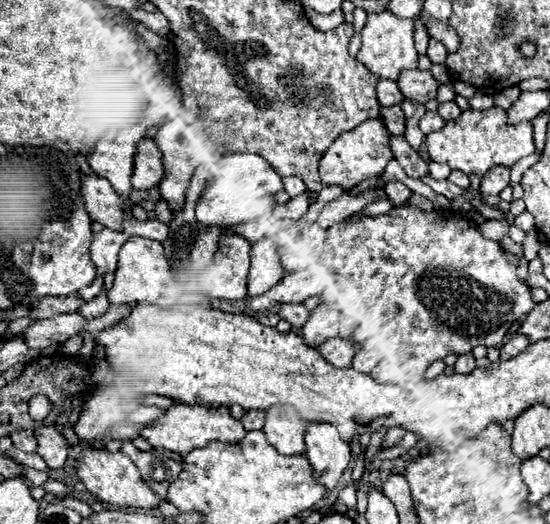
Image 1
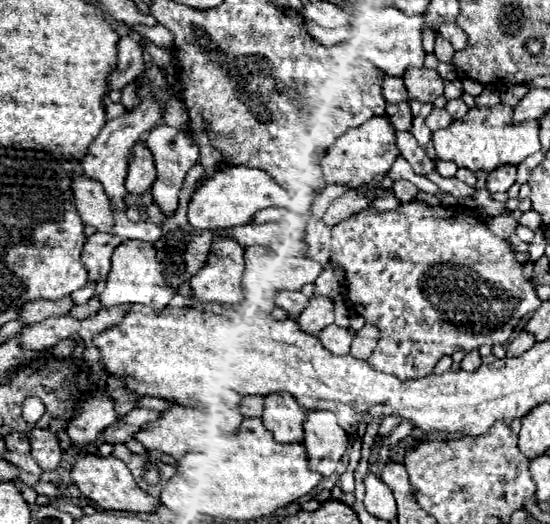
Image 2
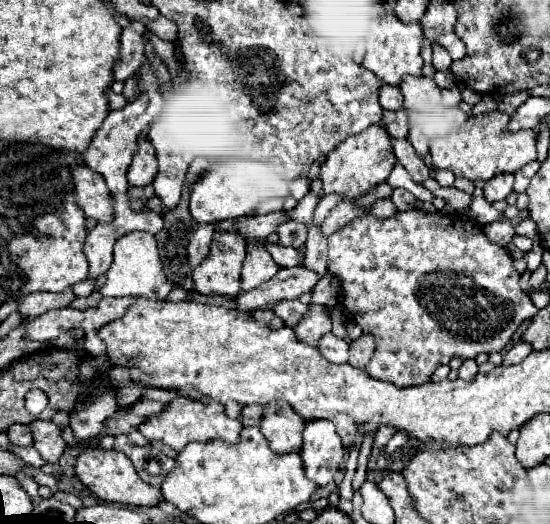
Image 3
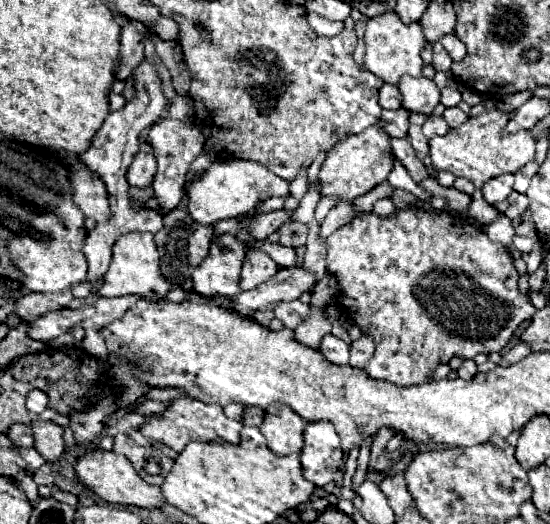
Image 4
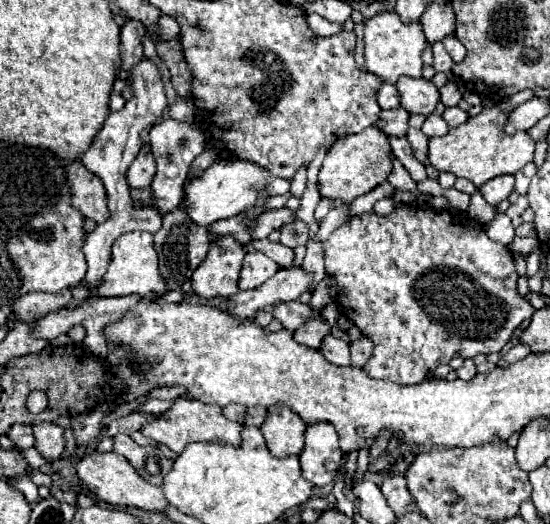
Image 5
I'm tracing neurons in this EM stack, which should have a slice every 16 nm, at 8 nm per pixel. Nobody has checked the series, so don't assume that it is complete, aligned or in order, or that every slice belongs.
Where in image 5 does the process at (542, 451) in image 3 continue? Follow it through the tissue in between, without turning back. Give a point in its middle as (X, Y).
(538, 443)

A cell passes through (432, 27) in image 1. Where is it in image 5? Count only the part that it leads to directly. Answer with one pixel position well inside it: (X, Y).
(457, 51)

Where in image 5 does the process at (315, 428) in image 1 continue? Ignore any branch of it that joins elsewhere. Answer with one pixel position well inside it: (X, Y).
(320, 461)

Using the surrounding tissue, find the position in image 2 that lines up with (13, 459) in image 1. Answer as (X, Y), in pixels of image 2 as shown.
(6, 461)

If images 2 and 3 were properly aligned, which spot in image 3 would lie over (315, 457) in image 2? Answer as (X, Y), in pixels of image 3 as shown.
(313, 465)

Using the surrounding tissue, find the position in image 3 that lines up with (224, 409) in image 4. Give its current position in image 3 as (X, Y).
(224, 409)

